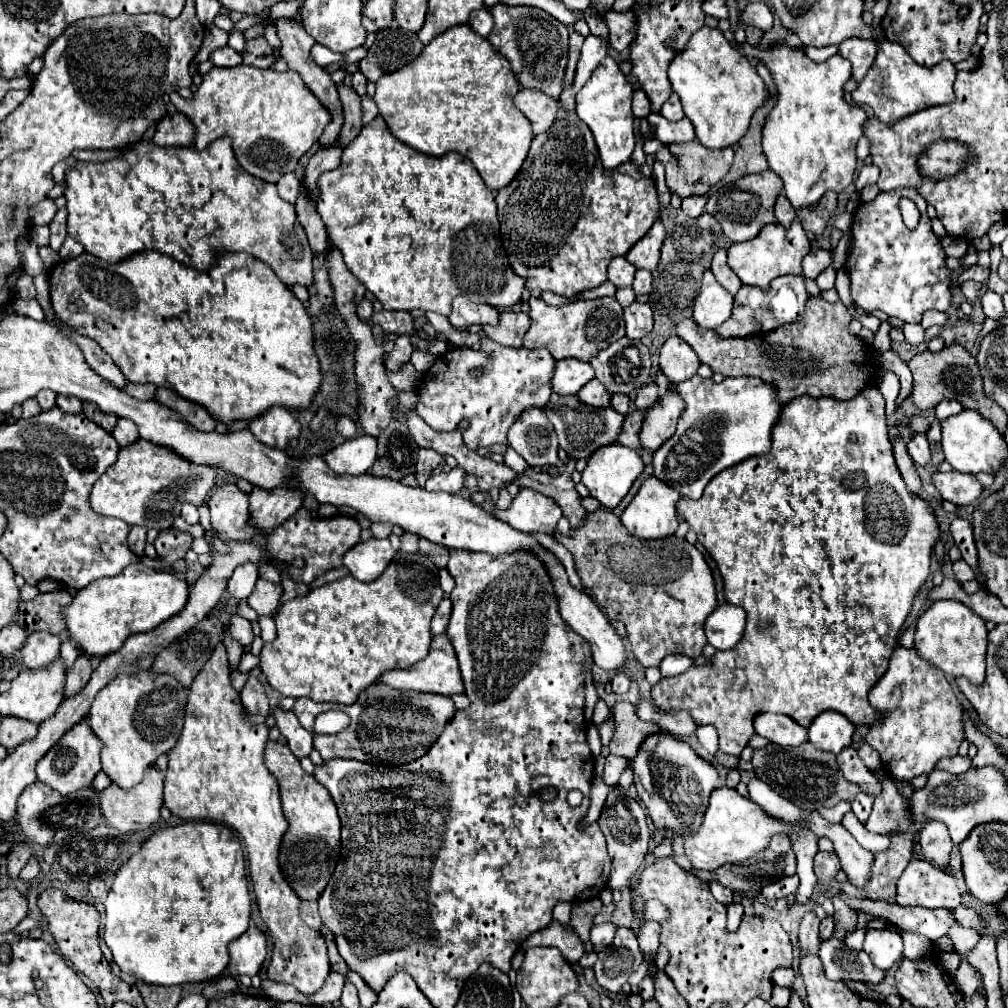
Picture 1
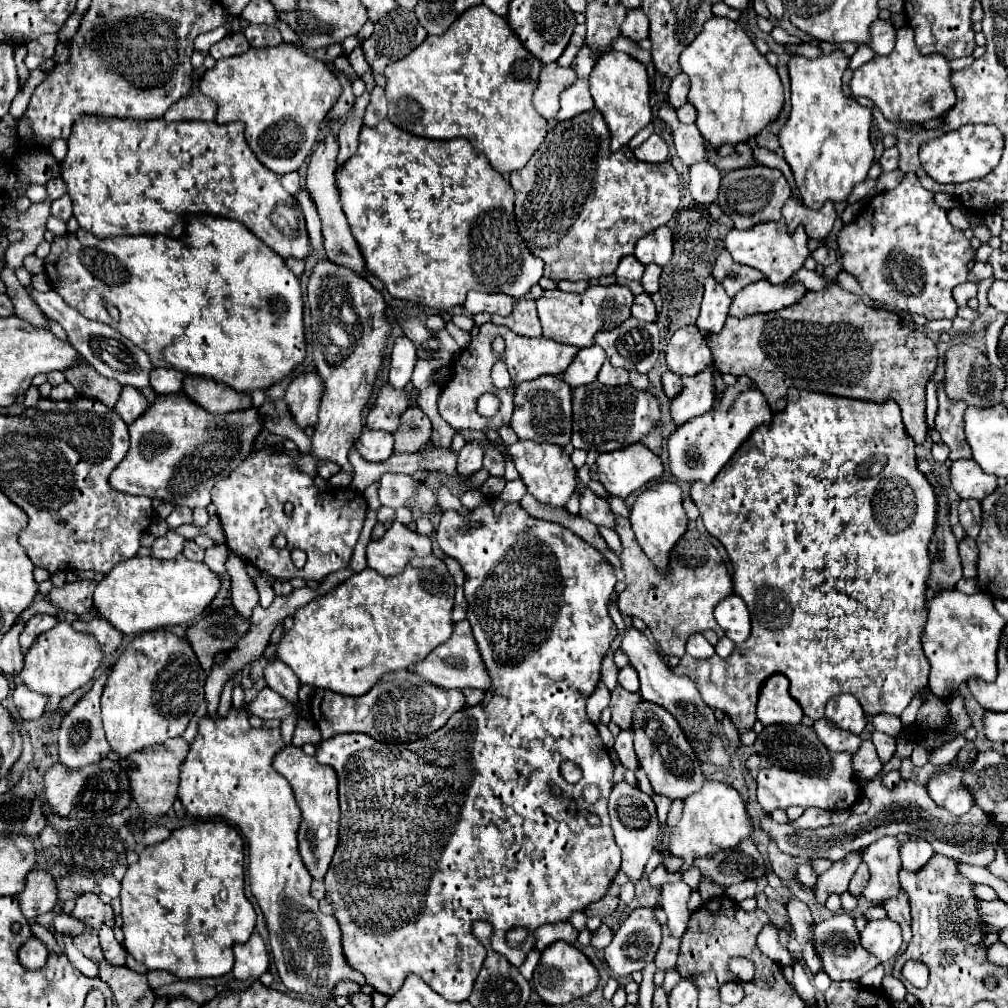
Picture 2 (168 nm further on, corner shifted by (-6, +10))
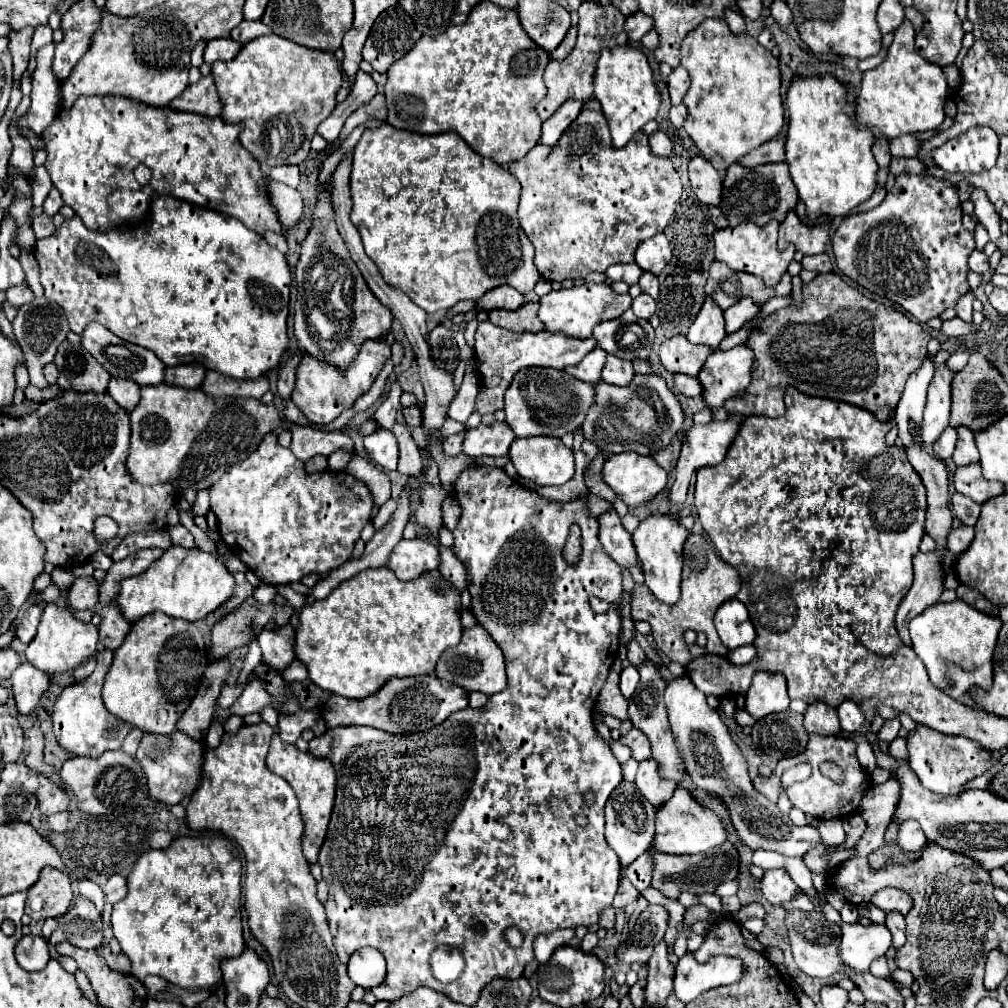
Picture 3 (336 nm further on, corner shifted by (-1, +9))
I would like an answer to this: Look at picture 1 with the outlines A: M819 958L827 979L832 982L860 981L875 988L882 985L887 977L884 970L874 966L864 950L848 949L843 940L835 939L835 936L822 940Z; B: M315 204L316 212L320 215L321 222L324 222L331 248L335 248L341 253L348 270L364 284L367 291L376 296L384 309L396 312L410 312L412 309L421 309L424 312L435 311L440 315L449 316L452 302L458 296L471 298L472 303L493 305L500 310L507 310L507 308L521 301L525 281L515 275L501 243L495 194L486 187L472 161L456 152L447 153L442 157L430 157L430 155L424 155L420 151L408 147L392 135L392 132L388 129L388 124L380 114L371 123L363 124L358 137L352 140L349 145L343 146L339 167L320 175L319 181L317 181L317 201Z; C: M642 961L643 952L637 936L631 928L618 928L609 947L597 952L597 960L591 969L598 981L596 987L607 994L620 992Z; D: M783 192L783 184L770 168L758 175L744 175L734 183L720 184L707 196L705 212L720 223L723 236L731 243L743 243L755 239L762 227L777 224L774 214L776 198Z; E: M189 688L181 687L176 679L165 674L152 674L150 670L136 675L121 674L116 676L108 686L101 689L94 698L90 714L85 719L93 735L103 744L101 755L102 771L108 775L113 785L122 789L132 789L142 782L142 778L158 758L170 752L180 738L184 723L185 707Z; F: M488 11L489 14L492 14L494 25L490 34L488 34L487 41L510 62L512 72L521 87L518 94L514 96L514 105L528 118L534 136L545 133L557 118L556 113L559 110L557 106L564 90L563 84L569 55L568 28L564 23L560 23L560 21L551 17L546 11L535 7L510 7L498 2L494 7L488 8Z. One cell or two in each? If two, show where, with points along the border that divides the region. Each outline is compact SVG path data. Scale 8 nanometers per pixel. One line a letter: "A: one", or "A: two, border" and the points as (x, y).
A: one
B: one
C: one
D: one
E: one
F: two, border (520, 88), (539, 90), (558, 102)

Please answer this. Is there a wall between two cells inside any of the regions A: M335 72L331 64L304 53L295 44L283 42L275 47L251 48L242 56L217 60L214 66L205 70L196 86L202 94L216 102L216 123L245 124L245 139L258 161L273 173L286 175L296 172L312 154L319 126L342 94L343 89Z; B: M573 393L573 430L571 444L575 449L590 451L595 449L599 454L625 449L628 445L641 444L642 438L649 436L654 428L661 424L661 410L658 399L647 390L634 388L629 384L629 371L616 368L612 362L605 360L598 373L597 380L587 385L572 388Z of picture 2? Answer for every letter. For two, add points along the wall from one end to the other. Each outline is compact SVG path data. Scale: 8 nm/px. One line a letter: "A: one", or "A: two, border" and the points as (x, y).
A: one
B: two, border (597, 380), (611, 386), (628, 384)

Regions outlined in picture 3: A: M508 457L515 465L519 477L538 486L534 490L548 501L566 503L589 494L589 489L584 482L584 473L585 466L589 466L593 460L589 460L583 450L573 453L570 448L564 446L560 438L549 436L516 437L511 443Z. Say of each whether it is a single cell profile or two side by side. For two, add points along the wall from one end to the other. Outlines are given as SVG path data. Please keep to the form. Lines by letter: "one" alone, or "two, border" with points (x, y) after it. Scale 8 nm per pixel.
A: two, border (574, 453), (572, 455), (574, 473), (567, 481), (562, 485), (540, 485), (538, 487)

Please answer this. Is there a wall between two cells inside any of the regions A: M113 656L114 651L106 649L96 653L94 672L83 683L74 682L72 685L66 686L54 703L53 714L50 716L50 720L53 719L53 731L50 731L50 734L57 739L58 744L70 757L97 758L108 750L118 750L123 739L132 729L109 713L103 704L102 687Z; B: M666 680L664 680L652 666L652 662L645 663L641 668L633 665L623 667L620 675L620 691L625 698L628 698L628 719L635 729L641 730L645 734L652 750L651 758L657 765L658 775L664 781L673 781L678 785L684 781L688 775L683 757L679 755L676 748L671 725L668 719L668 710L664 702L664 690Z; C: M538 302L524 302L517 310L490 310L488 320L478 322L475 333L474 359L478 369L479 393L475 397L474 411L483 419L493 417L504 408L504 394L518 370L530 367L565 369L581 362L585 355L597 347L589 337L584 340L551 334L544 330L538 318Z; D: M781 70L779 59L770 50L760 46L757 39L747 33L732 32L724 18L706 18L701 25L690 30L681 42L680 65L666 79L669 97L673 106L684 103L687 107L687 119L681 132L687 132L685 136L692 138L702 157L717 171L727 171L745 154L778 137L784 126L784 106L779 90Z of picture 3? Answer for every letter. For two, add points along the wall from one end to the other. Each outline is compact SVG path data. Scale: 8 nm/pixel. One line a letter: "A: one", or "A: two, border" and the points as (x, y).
A: one
B: two, border (638, 669), (638, 682), (629, 700)
C: two, border (488, 318), (493, 324), (515, 332), (536, 332), (541, 331), (543, 328)
D: two, border (679, 65), (689, 76), (689, 87), (683, 96), (684, 102)

